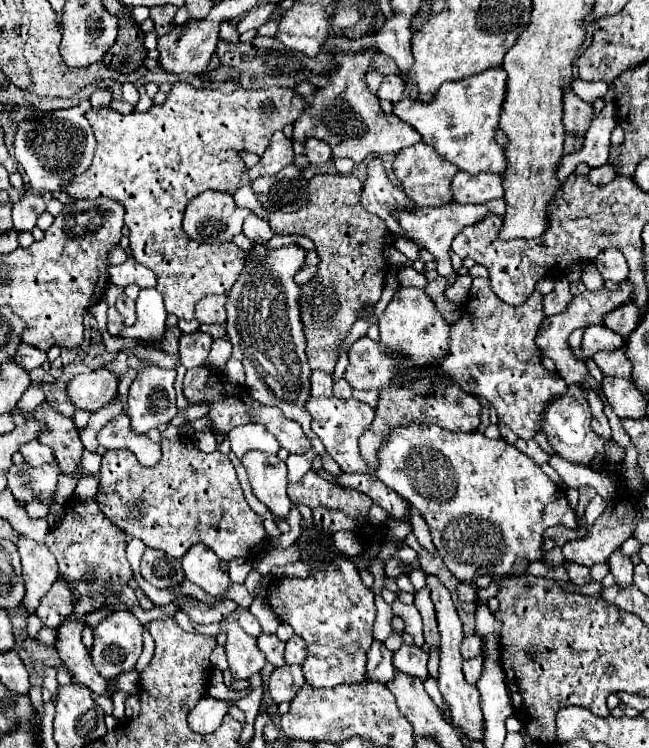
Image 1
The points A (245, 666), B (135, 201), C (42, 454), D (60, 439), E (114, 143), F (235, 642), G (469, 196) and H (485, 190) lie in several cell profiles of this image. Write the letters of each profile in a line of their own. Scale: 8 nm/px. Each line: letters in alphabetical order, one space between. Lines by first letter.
A F
B E
C
D
G H

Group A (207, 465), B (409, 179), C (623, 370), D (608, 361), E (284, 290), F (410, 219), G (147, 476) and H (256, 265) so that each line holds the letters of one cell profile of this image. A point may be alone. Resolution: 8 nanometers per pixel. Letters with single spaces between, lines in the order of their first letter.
A G
B
C D
E H
F

